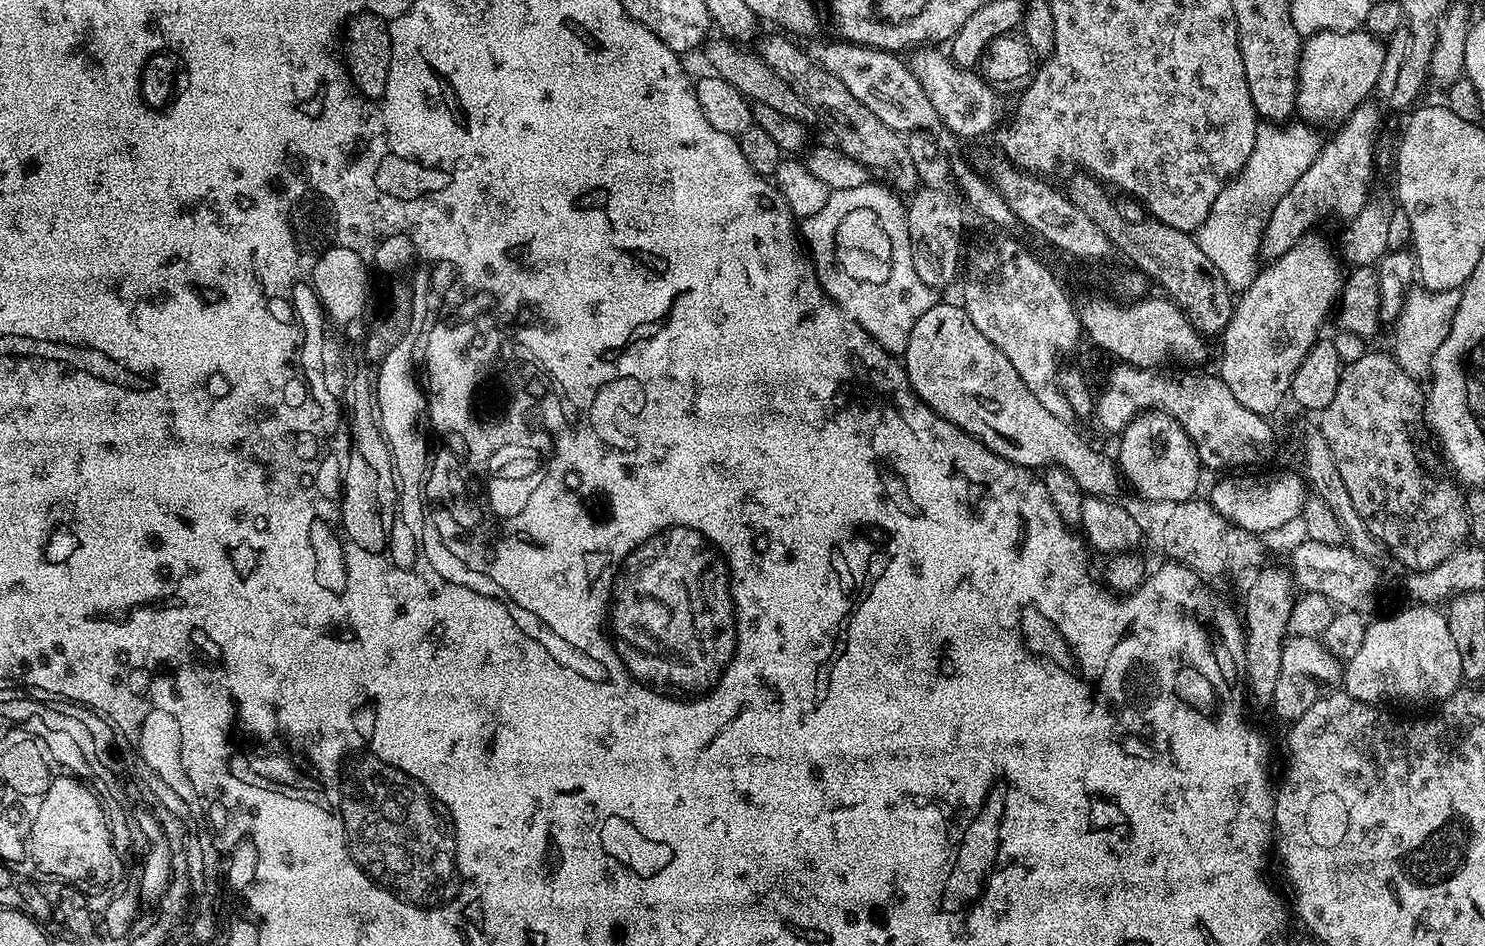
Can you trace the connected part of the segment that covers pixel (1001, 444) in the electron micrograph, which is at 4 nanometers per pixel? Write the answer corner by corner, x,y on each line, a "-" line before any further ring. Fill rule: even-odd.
934,303
930,306
930,310
926,310
926,314
922,314
922,318
918,318
918,322
914,322
914,330
910,330
908,345
902,354
902,363
904,366
904,373
908,375
907,383
912,387
912,391
915,392
916,397
919,398
923,404
930,406
930,410
934,410
943,420
950,422
955,428
961,428
975,440
981,440
994,454
1006,458
1010,463
1016,464
1020,468
1029,470
1041,470
1040,468
1046,467
1047,464
1061,464
1061,466
1072,475
1073,482
1081,488
1083,491
1082,493
1101,498
1112,496
1112,487
1116,484
1116,476
1118,478
1118,468
1114,463
1113,457
1111,455
1110,457
1103,456
1098,449
1091,448
1091,446
1071,428
1073,425
1069,423
1069,421
1063,420
1062,418
1054,418
1054,416
1034,398
1030,390
1026,388
1026,383
1022,382
1022,378
1019,377
1019,372
1015,370
1013,363
1010,362
1006,354
1004,354
998,346
990,342
990,339
986,338
985,334
982,334
982,331
978,330
977,326
974,326
974,323
970,320
959,303

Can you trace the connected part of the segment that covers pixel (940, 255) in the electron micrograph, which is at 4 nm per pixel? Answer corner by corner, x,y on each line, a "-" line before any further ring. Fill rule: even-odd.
921,187
911,197
907,205
908,233
912,243
914,270
918,270
918,278
926,282
928,288
941,290
956,280
962,268
962,250
960,254
960,231
964,228
965,201
959,191
951,187

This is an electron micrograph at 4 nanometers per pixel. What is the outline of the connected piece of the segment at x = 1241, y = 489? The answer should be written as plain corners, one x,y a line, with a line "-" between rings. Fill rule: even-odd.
1284,472
1271,480
1268,476
1236,476
1240,474
1224,474
1212,488
1210,503
1219,516
1224,516
1243,532
1264,534
1275,528
1284,528
1292,519
1301,515
1306,499
1306,484
1299,475

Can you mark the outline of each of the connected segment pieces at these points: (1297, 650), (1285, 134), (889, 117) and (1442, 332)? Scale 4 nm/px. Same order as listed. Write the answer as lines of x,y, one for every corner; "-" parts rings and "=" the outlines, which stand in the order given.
1292,636
1281,652
1281,673
1278,674
1270,708
1276,711
1278,719
1294,722
1302,718
1302,714
1306,714
1306,710
1310,710
1314,702
1329,695
1337,687
1342,672
1335,657
1332,657
1323,643
1314,636
=
1268,122
1256,129
1256,144
1243,168
1224,185
1208,217
1196,229
1194,237
1202,253
1214,262
1233,293
1239,294
1250,286
1258,271
1260,240
1272,207
1306,174
1319,154
1322,141
1306,122
1277,126
=
843,38
835,39
829,44
807,45
806,51
814,62
830,70
830,74
834,74
834,78
838,78
838,82
842,82
846,90
850,90
850,94
854,94
854,98
858,98
858,102
862,102
862,106
866,106
876,118
901,134
914,131
934,134
932,132
941,129
930,98
926,97
911,67
905,61
903,63
897,53
854,44
=
1412,288
1408,291
1403,310
1394,322
1394,328
1396,328
1394,355
1402,370
1418,382
1427,381
1431,375
1434,354
1449,336
1453,316
1457,312
1460,301
1460,293
1459,289
1431,292
1425,288

